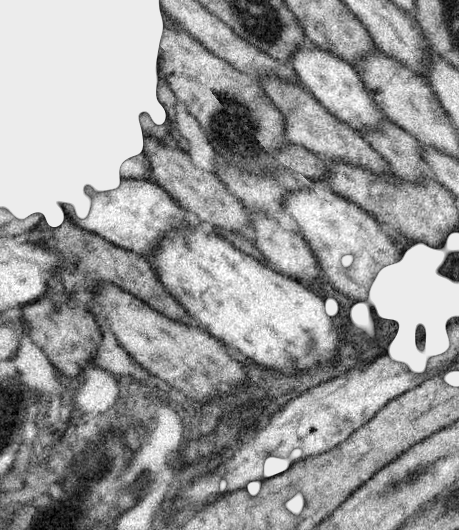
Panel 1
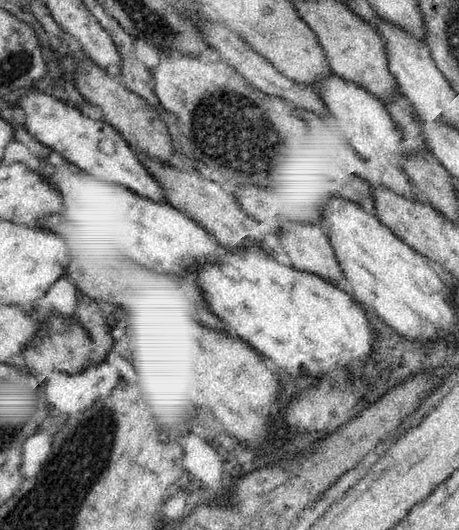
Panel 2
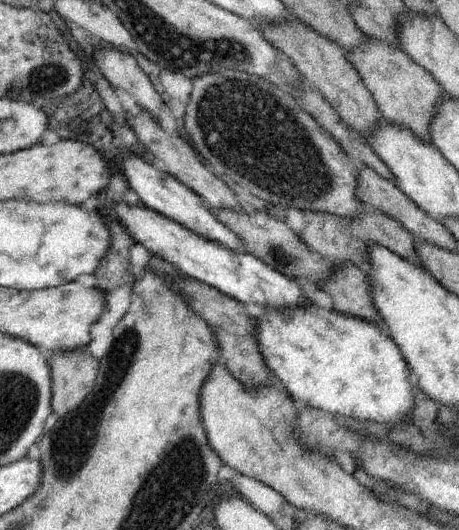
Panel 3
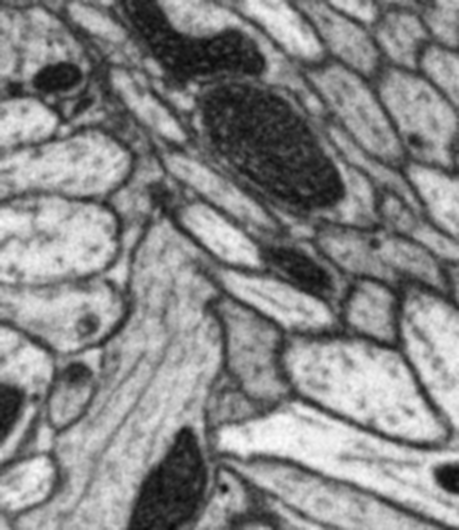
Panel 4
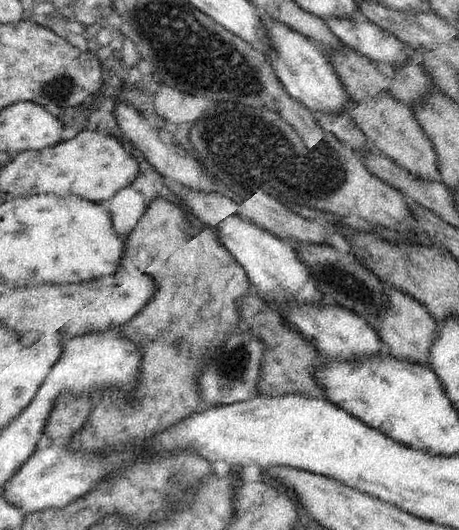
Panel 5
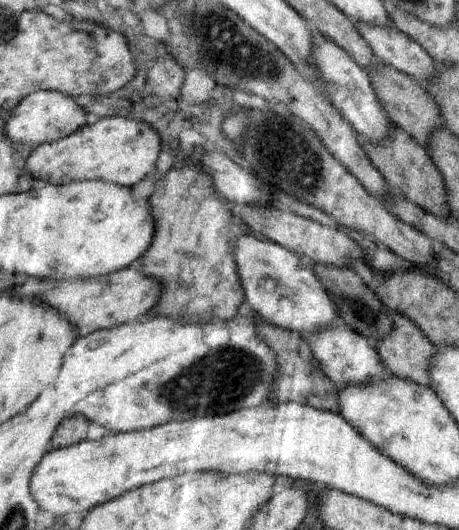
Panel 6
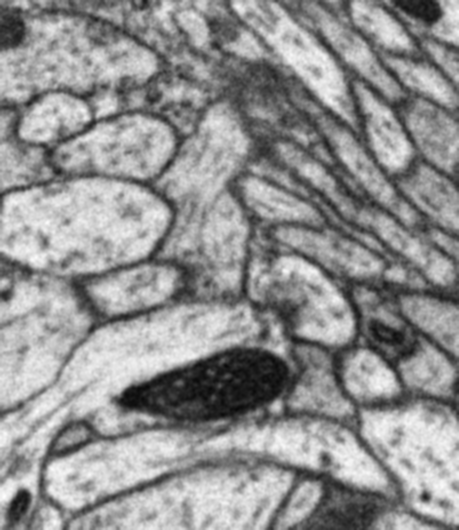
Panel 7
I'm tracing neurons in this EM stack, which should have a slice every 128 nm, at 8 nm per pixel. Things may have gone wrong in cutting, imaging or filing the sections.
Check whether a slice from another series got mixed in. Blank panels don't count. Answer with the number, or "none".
none

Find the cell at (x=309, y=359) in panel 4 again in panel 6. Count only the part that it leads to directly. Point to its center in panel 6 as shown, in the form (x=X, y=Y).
(x=406, y=421)

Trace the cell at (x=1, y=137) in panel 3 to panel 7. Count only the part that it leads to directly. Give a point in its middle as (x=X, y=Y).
(x=57, y=116)

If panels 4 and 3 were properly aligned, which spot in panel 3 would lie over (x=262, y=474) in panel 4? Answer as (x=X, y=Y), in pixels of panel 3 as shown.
(x=262, y=474)

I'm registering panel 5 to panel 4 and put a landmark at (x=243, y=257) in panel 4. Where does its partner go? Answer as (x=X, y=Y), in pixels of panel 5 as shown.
(x=250, y=253)

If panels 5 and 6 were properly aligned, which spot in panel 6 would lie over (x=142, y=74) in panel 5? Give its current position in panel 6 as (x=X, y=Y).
(x=156, y=64)

